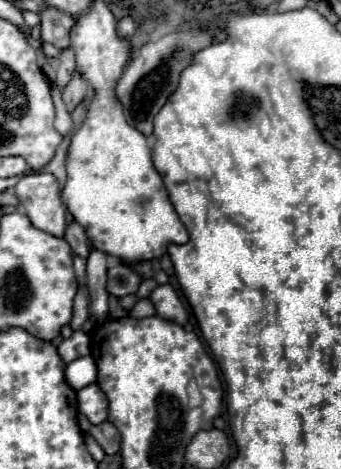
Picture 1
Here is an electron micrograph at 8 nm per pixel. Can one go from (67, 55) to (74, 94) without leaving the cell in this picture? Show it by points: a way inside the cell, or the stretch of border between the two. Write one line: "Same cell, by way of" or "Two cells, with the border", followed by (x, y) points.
Two cells, with the border (62, 90), (69, 84), (69, 81), (71, 81), (73, 75), (76, 72)

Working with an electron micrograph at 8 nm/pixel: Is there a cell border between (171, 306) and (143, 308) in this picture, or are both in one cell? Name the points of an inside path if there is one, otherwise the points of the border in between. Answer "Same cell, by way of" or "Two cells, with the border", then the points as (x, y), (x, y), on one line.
Two cells, with the border (149, 298), (149, 301), (151, 301), (153, 307), (155, 308), (156, 316)

